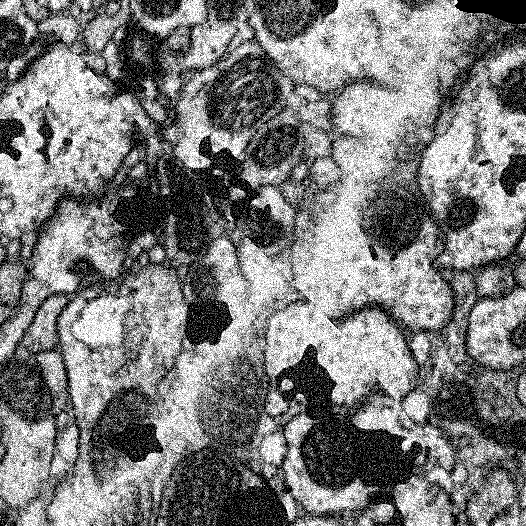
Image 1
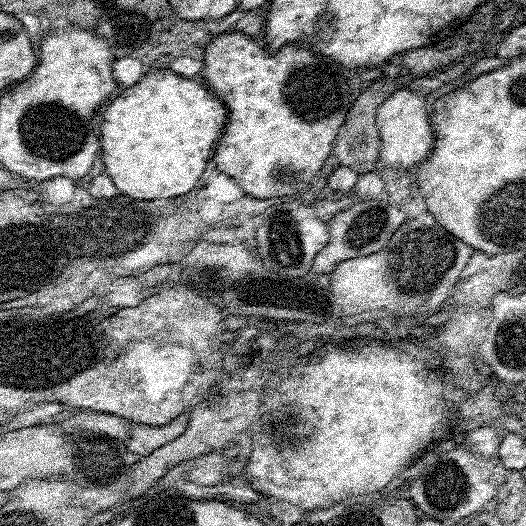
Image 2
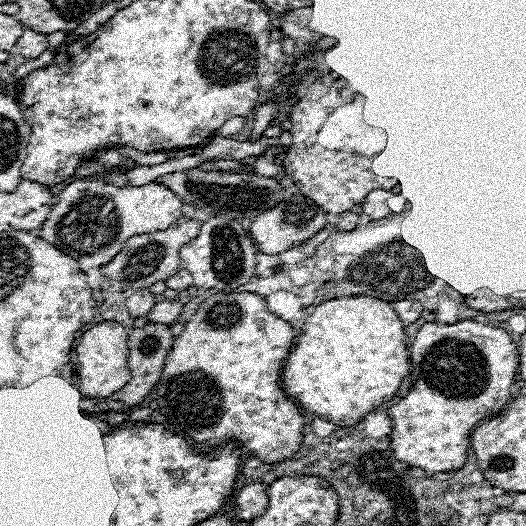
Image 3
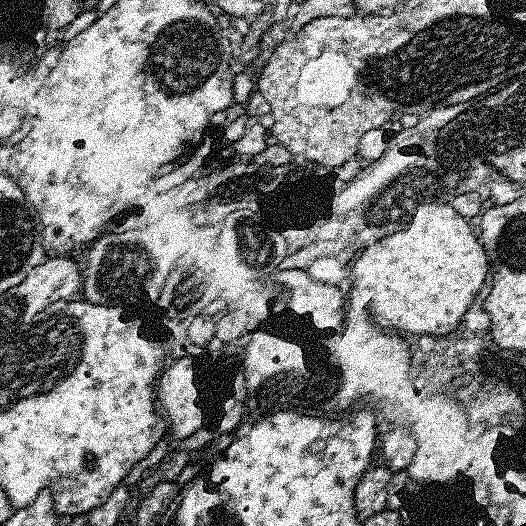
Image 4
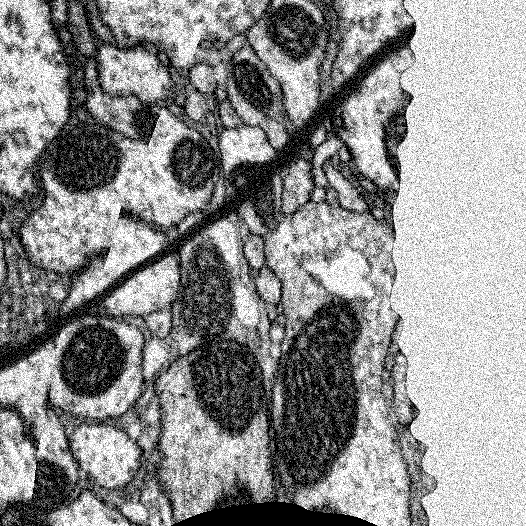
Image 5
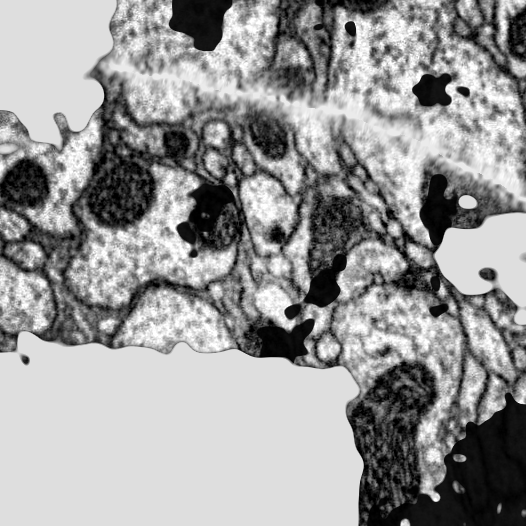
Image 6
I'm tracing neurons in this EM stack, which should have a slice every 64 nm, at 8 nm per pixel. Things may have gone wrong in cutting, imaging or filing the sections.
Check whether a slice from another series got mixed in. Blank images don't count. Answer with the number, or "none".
none

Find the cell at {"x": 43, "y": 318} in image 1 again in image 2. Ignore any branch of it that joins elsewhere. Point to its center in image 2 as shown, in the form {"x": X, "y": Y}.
{"x": 142, "y": 439}

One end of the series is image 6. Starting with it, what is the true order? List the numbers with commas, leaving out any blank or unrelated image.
6, 5, 4, 3, 2, 1

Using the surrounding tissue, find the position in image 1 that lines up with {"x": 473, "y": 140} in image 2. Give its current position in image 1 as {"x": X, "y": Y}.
{"x": 364, "y": 39}

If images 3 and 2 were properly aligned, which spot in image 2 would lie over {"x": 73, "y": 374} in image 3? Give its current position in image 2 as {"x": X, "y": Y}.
{"x": 435, "y": 112}

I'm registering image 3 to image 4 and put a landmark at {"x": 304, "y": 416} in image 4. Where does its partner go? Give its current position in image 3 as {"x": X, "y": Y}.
{"x": 174, "y": 439}

